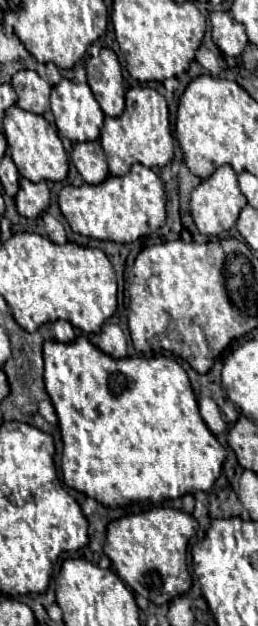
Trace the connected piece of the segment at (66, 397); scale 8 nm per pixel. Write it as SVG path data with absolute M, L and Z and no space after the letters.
M83 336L69 344L57 340L45 342L43 360L45 390L59 416L65 446L61 458L63 482L69 488L111 508L139 500L163 502L189 492L209 492L213 488L227 452L203 422L187 372L179 362L164 355L113 358Z

